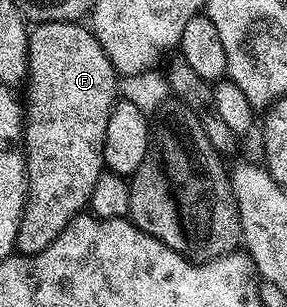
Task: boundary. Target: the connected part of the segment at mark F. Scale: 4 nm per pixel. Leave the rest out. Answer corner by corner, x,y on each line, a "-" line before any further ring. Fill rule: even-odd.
50,20
46,24
35,23
30,32
30,70
28,73
28,96
24,99
24,147
26,150
26,209
22,212
22,225
18,231
17,251
23,256
31,256
44,246
56,242
62,231
72,222
72,218
83,215
87,211
92,189
96,187
96,178
104,170
102,155
104,154
104,134
108,130
108,118
112,114
116,101
119,99
118,83
120,77
114,71
108,54
100,46
100,42
94,37
93,31
85,23
73,20

